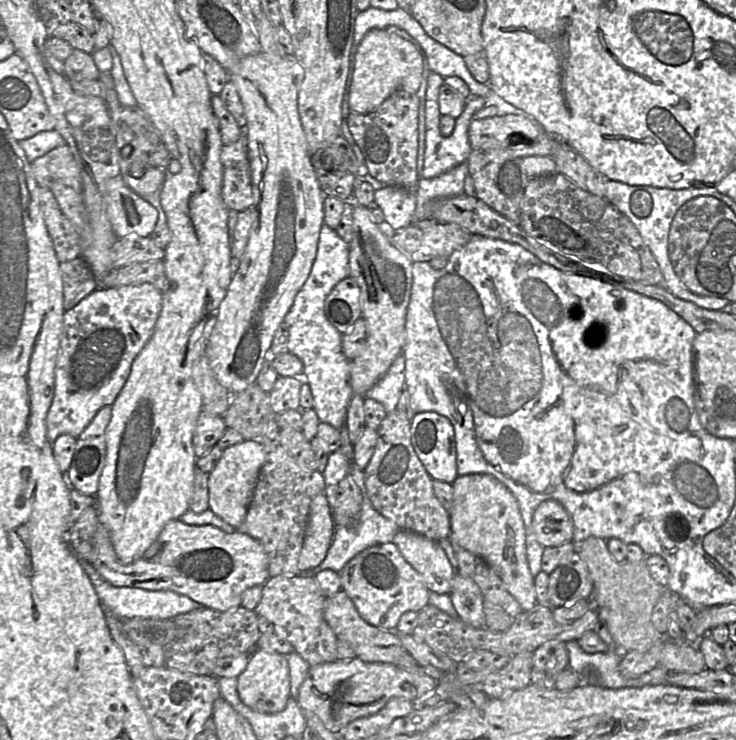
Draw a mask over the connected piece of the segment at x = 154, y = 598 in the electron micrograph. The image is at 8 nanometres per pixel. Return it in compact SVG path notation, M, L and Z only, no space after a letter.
M81 560L81 566L91 580L103 609L121 619L135 617L170 619L201 607L198 602L193 601L189 597L170 590L146 590L135 587L112 586L99 575L89 561Z

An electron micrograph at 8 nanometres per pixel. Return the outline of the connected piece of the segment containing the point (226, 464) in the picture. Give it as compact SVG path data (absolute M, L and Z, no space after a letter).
M245 440L242 443L238 443L226 448L223 451L223 454L216 467L209 473L209 510L211 510L215 515L217 515L220 519L222 519L236 530L242 525L246 518L258 476L265 460L265 448L257 441Z

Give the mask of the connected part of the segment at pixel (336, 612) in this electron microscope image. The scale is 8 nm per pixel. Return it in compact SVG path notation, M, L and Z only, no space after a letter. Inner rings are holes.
M344 590L326 598L324 618L337 638L349 644L357 657L366 662L383 662L398 665L399 658L407 651L395 631L385 631L366 622Z

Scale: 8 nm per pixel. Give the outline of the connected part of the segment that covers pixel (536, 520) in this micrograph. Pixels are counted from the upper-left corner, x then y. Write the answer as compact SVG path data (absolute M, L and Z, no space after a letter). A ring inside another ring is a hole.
M546 500L538 505L532 517L532 527L537 542L544 548L572 542L572 519L564 506L555 500Z

